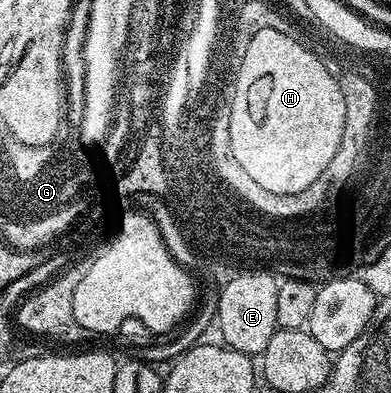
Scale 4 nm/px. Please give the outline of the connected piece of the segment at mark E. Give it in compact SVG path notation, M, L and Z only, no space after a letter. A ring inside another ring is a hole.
M245 276L237 282L221 287L217 303L215 302L215 327L221 330L220 342L232 351L238 351L247 356L262 355L267 349L267 341L279 330L275 317L275 293L278 278L266 279L258 276L256 279Z

